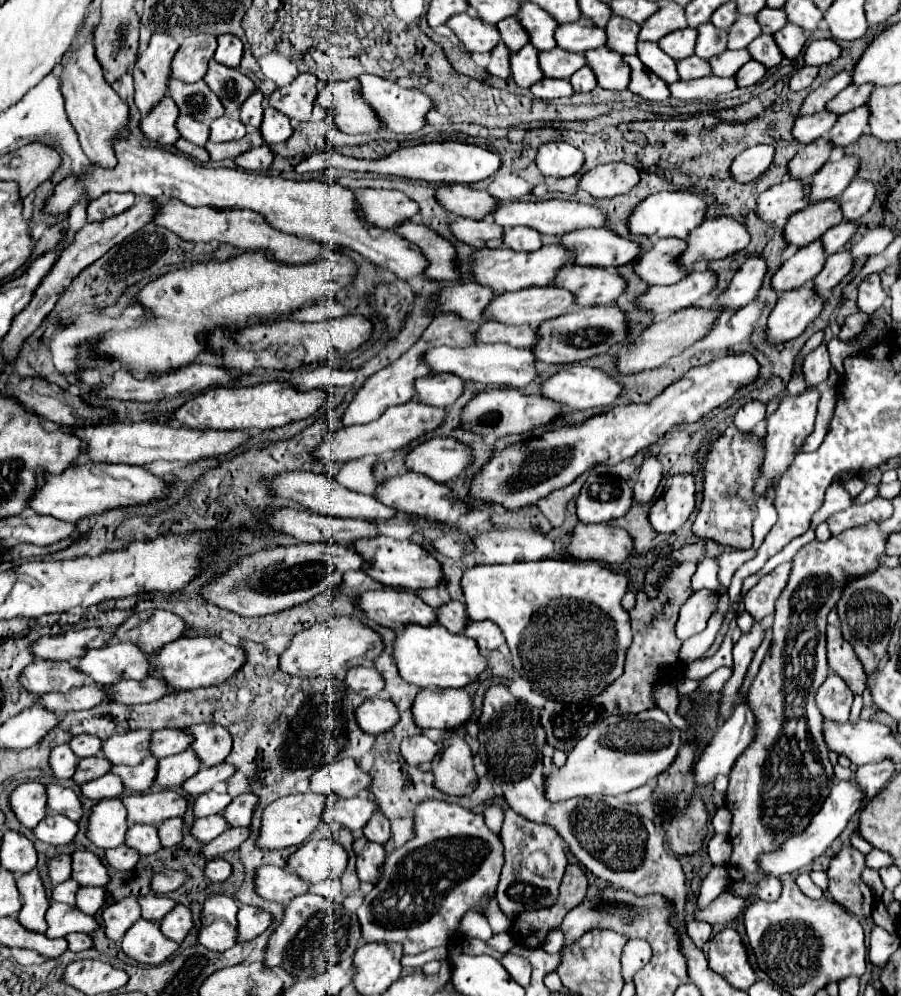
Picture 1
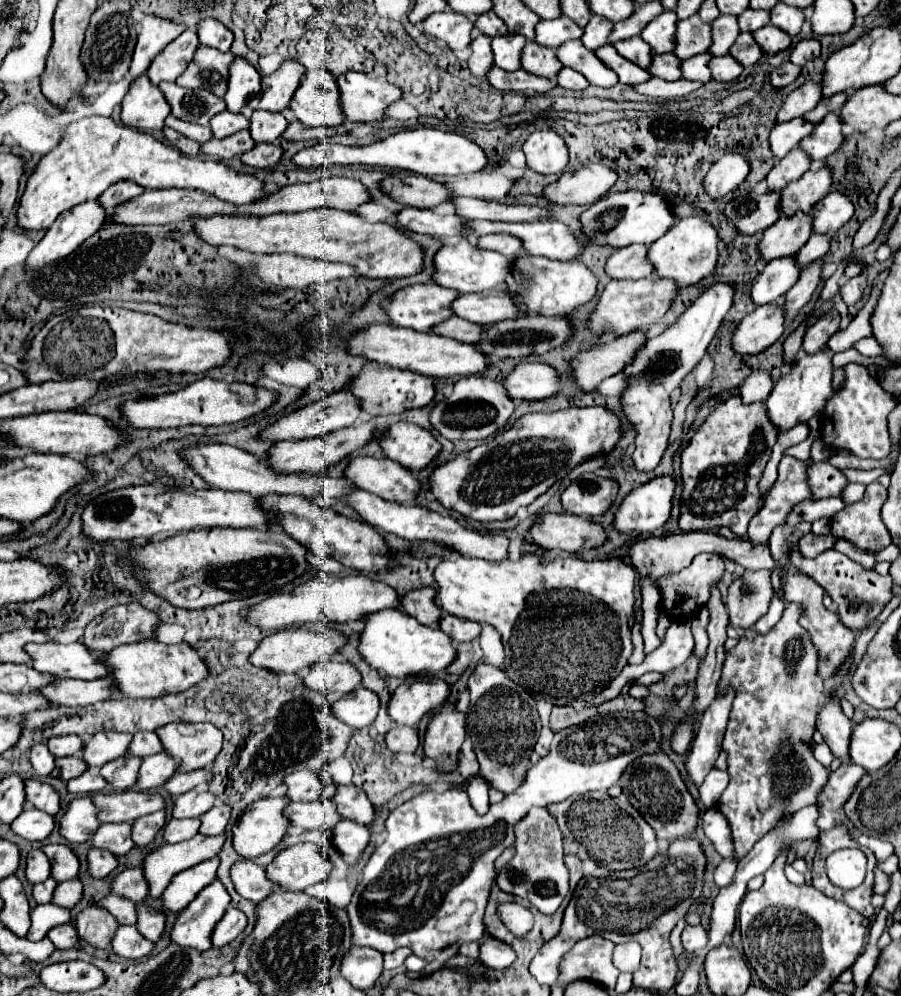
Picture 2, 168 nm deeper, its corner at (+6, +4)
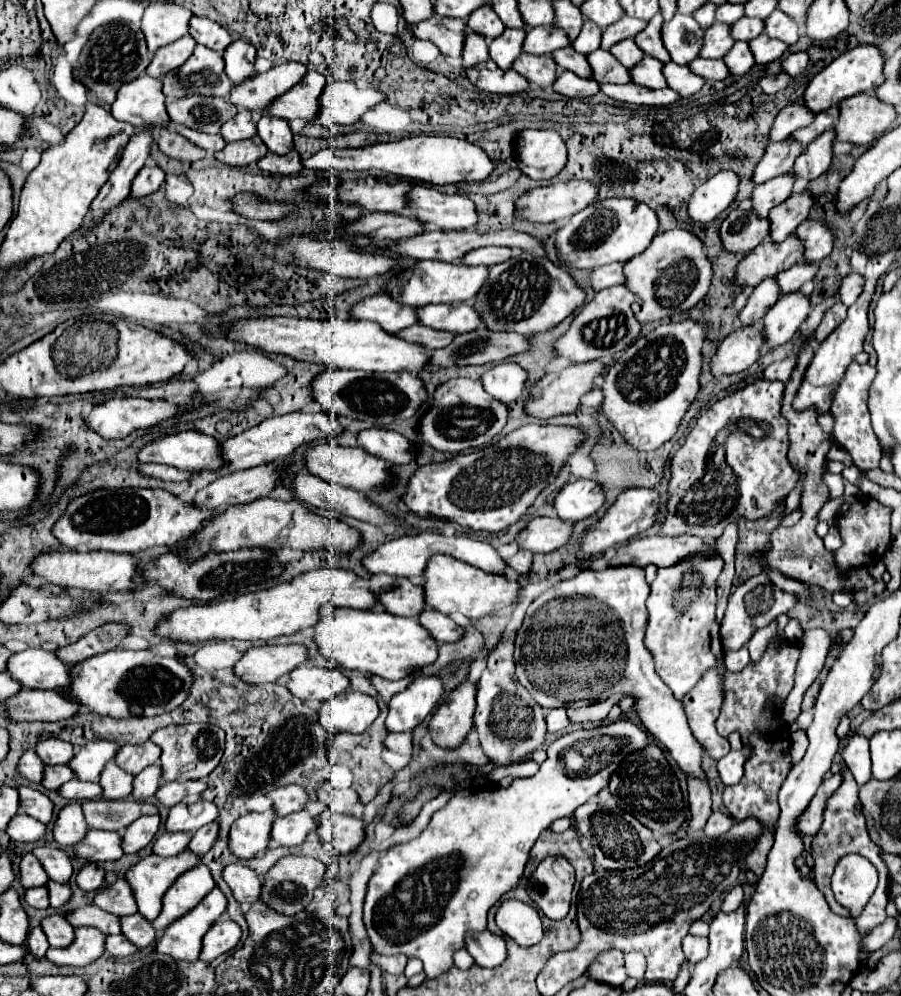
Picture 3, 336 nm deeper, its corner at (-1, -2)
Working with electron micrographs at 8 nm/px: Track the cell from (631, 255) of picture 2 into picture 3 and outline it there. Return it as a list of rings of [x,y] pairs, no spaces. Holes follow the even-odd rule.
[[[610,263],[610,265],[594,269],[592,277],[590,277],[592,287],[596,291],[600,291],[600,289],[606,289],[606,287],[612,287],[612,285],[624,285],[626,275],[622,273],[622,269],[624,269],[622,263]]]

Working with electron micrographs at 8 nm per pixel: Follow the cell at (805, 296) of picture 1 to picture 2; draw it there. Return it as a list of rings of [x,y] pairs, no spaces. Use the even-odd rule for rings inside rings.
[[[775,305],[757,307],[745,315],[733,331],[731,347],[739,355],[757,355],[773,345],[783,333],[785,315]]]

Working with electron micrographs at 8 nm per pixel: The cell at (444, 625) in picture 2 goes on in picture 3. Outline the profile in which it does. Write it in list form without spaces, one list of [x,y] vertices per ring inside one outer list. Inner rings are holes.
[[[426,609],[420,619],[418,619],[428,633],[438,641],[438,643],[456,643],[462,639],[464,635],[464,627],[458,625],[456,621],[452,621],[448,615],[442,615],[438,611],[430,611]]]

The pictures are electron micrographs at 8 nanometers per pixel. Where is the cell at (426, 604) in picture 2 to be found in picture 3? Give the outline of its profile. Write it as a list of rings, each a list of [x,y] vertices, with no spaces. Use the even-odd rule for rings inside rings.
[[[398,579],[398,587],[380,591],[380,605],[392,615],[418,619],[424,613],[424,587],[408,579]]]

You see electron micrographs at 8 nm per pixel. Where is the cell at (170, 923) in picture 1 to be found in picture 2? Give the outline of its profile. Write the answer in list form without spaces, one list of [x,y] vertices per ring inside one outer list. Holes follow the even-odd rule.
[[[139,903],[135,909],[137,909],[137,931],[153,943],[159,941],[165,927],[165,915],[161,911],[151,909],[145,903]]]

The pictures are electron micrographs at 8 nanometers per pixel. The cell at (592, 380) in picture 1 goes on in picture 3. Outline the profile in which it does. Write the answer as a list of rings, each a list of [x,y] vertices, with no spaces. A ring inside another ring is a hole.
[[[500,363],[482,375],[484,389],[502,403],[518,401],[528,381],[528,373],[516,363]]]

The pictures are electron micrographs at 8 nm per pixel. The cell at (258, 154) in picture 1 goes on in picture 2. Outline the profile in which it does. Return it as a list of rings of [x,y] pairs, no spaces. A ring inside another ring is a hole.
[[[257,143],[251,151],[247,151],[241,161],[245,165],[251,165],[255,169],[269,169],[275,167],[283,157],[281,145],[267,145],[267,143]]]

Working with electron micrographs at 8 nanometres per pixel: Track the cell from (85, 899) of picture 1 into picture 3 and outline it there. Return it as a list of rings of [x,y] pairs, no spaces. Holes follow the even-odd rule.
[[[48,881],[46,887],[50,889],[50,907],[58,909],[62,905],[66,905],[66,901],[70,901],[72,897],[72,889],[68,885],[62,885],[62,883],[54,883],[54,881]]]

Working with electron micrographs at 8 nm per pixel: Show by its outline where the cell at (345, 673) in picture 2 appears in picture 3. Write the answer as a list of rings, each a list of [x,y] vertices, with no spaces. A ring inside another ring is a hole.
[[[300,665],[290,673],[286,687],[302,701],[326,701],[350,687],[350,679],[340,671],[330,671],[322,667]]]

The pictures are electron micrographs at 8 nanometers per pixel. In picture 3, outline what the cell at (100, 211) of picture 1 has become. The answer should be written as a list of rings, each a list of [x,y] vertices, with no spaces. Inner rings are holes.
[[[144,165],[132,181],[130,197],[142,199],[146,195],[152,195],[160,189],[162,183],[164,183],[164,171],[158,165]]]

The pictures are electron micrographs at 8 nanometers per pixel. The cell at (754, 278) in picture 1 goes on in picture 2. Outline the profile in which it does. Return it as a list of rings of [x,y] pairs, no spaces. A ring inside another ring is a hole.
[[[717,283],[709,287],[703,295],[699,295],[693,305],[667,329],[657,335],[649,337],[643,347],[633,355],[633,361],[623,367],[623,375],[627,377],[629,385],[621,393],[621,413],[633,425],[635,437],[635,467],[643,471],[651,471],[659,465],[663,451],[667,449],[667,441],[671,435],[673,423],[673,401],[671,393],[681,385],[687,373],[703,359],[707,345],[715,337],[723,317],[733,305],[733,291],[725,283]]]

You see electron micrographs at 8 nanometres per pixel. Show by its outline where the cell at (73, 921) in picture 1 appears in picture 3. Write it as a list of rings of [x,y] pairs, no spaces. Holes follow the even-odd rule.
[[[34,927],[32,931],[30,931],[30,935],[28,935],[28,949],[30,949],[30,953],[34,953],[36,957],[44,957],[44,953],[48,951],[48,939],[46,939],[46,935],[42,933],[42,929],[40,927]]]

